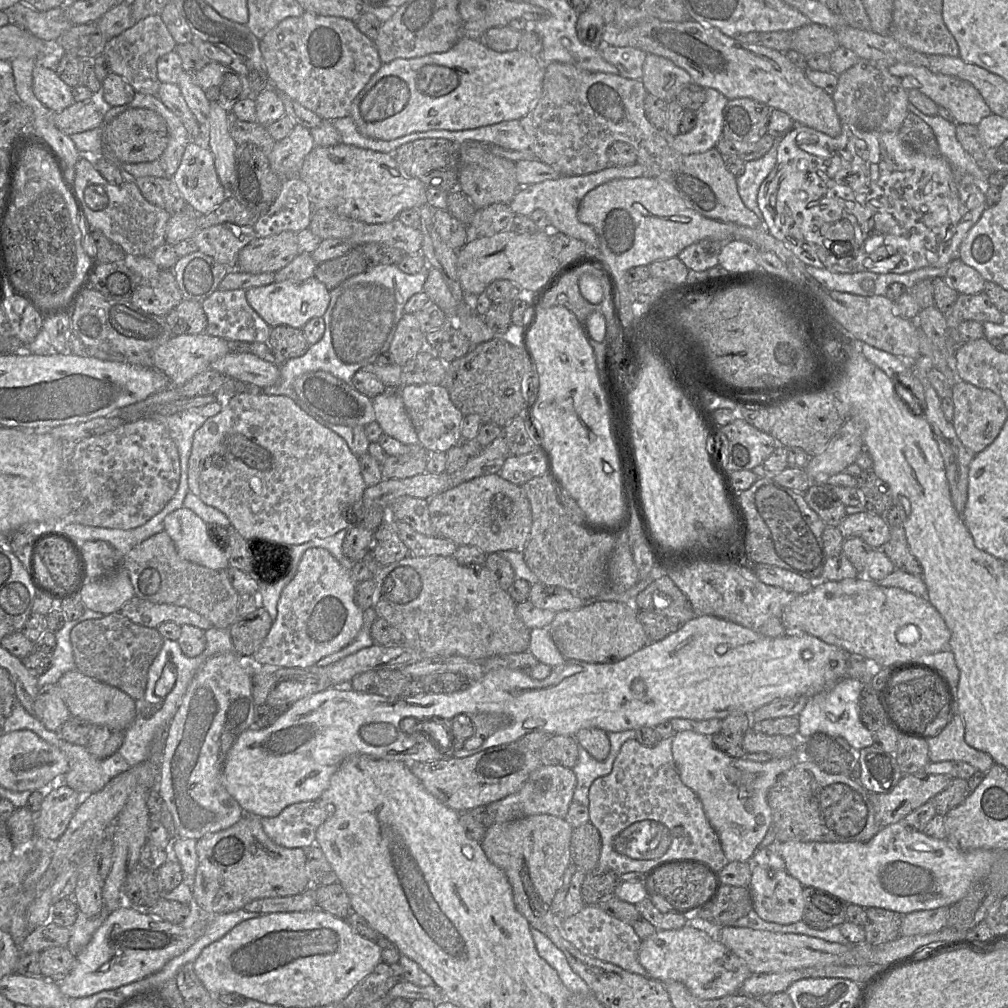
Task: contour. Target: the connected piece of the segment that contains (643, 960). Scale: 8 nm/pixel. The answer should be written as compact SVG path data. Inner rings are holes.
M688 924L676 930L656 930L648 938L642 939L638 959L652 979L660 982L680 982L694 996L702 1000L716 999L739 993L743 982L752 974L745 961L718 941L713 933L694 928Z

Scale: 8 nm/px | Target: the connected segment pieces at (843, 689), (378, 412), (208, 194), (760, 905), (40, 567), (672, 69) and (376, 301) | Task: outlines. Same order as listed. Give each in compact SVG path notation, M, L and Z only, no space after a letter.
M853 678L839 680L829 689L810 698L798 715L800 727L798 738L805 739L815 733L824 733L832 738L843 738L853 750L872 746L873 733L866 728L860 718L859 697L865 683Z
M380 394L371 400L375 412L375 421L380 425L383 433L403 444L419 443L418 435L400 395Z
M190 142L186 146L171 179L185 202L198 214L211 212L228 196L217 175L214 156L202 143Z
M753 864L748 888L753 909L761 919L778 924L802 920L804 886L786 870Z
M63 539L42 540L34 555L34 565L40 583L60 595L72 595L80 586L84 564L79 555Z
M648 53L641 79L648 94L667 102L675 99L682 87L693 82L687 71L671 60Z
M378 265L366 272L352 276L342 282L336 288L330 290L329 306L323 315L325 323L325 332L322 338L315 344L309 346L307 352L300 357L287 359L280 365L280 379L272 385L261 389L265 395L283 395L292 399L302 410L310 414L324 427L334 431L341 436L348 447L353 452L353 431L351 427L332 424L310 410L302 402L293 389L293 381L309 372L324 371L332 374L336 378L351 384L354 374L361 368L375 363L377 357L389 349L394 337L398 323L404 314L404 306L411 296L423 291L427 279L428 267L424 267L420 272L415 274L406 274L402 272L397 265Z

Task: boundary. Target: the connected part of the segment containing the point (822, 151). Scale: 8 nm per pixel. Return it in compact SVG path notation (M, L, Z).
M842 124L841 133L836 137L828 136L822 132L803 125L795 125L781 139L777 149L777 160L774 168L762 182L757 194L758 207L762 213L763 227L777 240L781 241L796 257L804 264L814 266L820 269L826 269L837 273L857 273L857 272L874 272L874 273L897 273L904 274L925 267L942 267L948 266L949 263L958 256L960 245L967 235L968 231L980 219L987 207L987 201L984 192L973 182L972 178L959 178L953 171L949 162L941 155L930 157L910 150L901 139L899 132L876 132L864 131L857 129L852 125Z

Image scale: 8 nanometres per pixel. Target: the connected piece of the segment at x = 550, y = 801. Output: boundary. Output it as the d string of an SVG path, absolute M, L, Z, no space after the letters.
M540 765L517 792L486 805L488 823L500 824L537 814L549 814L564 819L573 802L575 786L576 776L572 768Z

